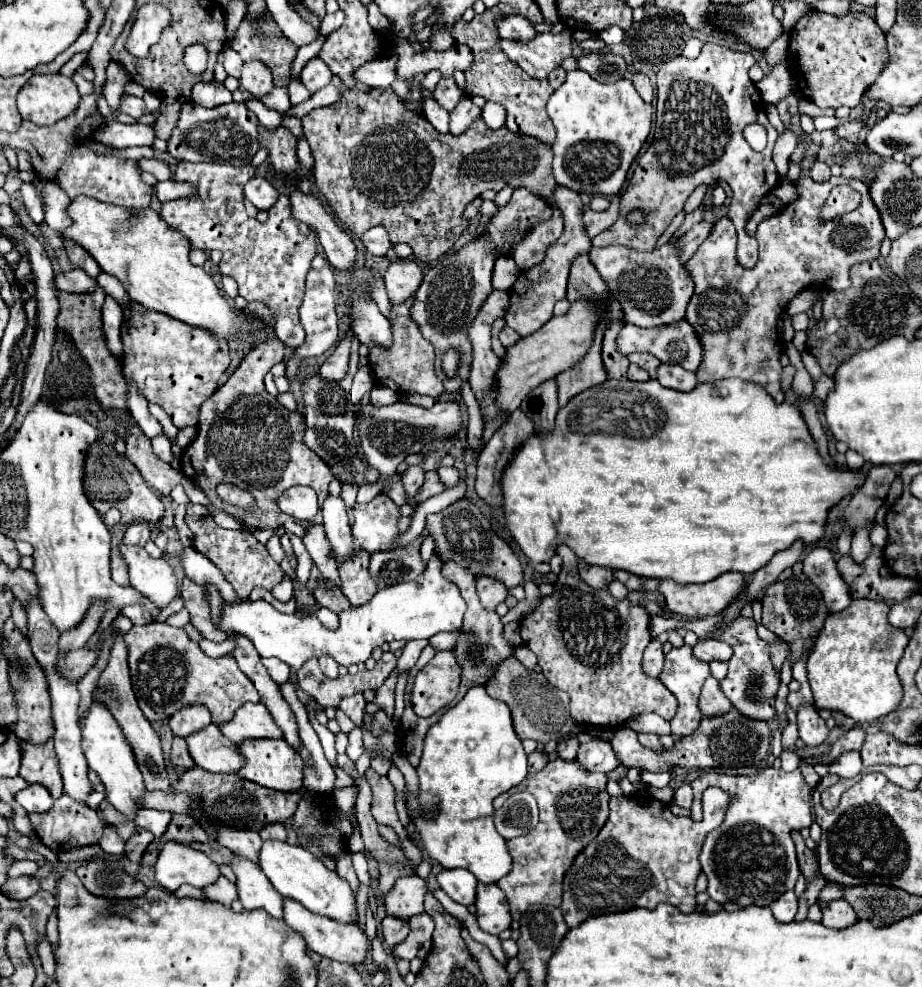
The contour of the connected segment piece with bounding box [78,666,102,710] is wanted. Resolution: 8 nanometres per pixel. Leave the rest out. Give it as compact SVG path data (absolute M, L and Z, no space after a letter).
M92 666L88 670L88 674L78 682L78 690L80 690L80 708L78 710L86 710L92 702L92 690L96 688L96 682L98 682L98 676L102 674L102 670L98 670L98 666Z

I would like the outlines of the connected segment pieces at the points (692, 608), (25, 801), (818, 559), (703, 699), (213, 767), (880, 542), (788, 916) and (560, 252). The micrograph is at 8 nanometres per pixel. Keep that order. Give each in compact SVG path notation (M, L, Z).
M726 572L704 584L680 586L674 580L660 580L658 592L664 596L670 612L688 618L704 618L724 610L742 586L744 576L740 572Z
M30 784L24 790L16 794L16 802L26 810L26 812L48 812L54 798L44 790L44 786Z
M816 546L804 556L804 570L802 570L822 592L828 612L840 612L850 606L852 590L844 582L842 574L838 574L836 562L832 552L824 546Z
M708 678L702 686L702 694L700 694L700 712L706 718L712 716L720 716L720 714L728 714L728 710L732 710L730 700L722 694L718 680Z
M214 724L200 730L200 734L190 734L186 742L194 764L204 770L232 774L242 766L242 756L238 754L236 744L228 742Z
M876 524L876 526L872 528L872 532L870 532L870 542L872 542L874 546L886 546L886 538L888 538L886 528Z
M794 890L786 892L784 898L778 898L778 902L774 902L774 904L770 906L770 910L772 910L772 914L774 914L774 918L776 918L778 922L784 922L784 924L786 924L786 922L794 920L794 914L796 914L796 910L798 910L798 898L796 898Z
M556 186L554 202L556 202L556 206L560 206L562 216L564 216L564 234L560 236L560 240L556 240L544 252L544 260L538 266L532 266L532 268L520 272L516 284L510 290L510 304L504 314L504 320L520 336L532 334L534 330L542 328L552 318L554 304L566 296L566 282L568 282L568 272L570 272L572 262L580 254L586 254L592 246L592 242L584 234L584 226L582 226L582 208L584 206L582 206L580 194L576 194L574 190L568 190L564 186Z

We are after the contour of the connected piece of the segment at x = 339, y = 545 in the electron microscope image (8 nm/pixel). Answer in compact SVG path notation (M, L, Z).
M328 496L324 506L322 506L322 514L324 514L326 540L332 548L336 562L340 564L340 562L344 562L344 558L348 558L348 554L356 552L354 540L352 540L352 534L350 534L346 506L344 506L342 498Z

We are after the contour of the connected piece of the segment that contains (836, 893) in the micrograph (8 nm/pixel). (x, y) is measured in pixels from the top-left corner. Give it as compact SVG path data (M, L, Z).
M828 884L824 886L824 890L820 892L820 898L818 898L818 904L822 902L832 902L836 898L842 898L842 888L840 886L834 886L834 884Z

